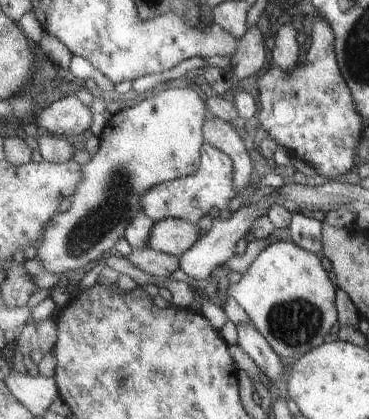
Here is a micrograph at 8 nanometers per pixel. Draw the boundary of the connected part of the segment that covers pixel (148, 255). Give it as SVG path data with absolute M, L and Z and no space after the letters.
M151 247L134 251L129 258L145 272L158 277L169 278L182 269L182 256L160 253Z

